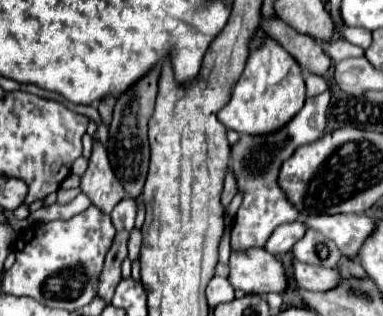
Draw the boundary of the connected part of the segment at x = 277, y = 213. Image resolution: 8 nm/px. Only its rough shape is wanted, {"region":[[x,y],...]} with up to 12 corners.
{"region":[[330,92],[268,134],[242,134],[228,172],[242,204],[232,248],[264,246],[298,220],[282,162],[324,134]]}

